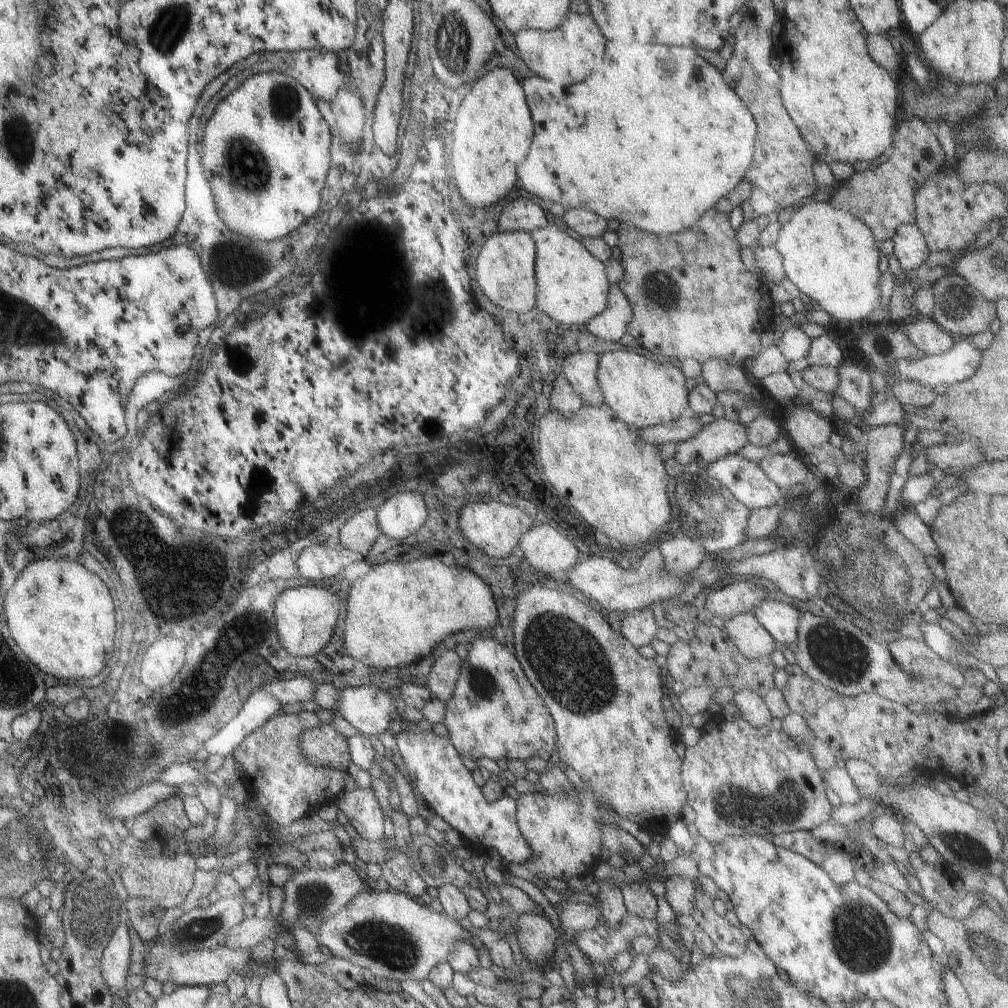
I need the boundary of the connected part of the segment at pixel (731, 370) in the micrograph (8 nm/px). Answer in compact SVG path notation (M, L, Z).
M707 358L701 362L697 375L700 375L711 392L723 396L727 391L748 390L750 385L743 374L743 367L732 365L717 358Z

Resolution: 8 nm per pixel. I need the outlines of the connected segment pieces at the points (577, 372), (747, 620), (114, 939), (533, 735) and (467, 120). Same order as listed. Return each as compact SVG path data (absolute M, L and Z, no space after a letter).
M577 350L577 352L569 354L561 364L561 372L563 372L567 384L571 386L582 402L591 404L591 406L603 404L602 394L595 376L598 358L599 354Z
M754 613L737 614L724 621L724 629L731 638L733 646L741 652L741 656L759 660L760 656L769 656L775 650L774 640L757 622Z
M119 922L108 937L100 958L101 978L112 994L124 986L129 968L129 948L129 928L125 922Z
M473 638L459 666L453 696L445 701L443 726L461 758L489 758L501 765L507 760L549 760L556 745L556 730L545 704L515 660L510 647L489 638Z
M491 68L483 76L478 75L473 84L475 86L469 88L453 118L448 162L451 165L451 180L455 182L459 196L469 206L491 206L497 200L503 200L517 185L516 167L525 157L531 143L532 122L521 85L509 74L509 69Z

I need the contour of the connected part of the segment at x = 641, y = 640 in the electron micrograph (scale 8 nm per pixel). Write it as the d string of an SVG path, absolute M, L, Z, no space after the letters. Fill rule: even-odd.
M643 606L640 610L624 613L619 620L619 634L636 649L649 644L655 638L658 629L651 609L653 606Z

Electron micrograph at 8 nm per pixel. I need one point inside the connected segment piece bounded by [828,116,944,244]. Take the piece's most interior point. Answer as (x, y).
(881, 195)

